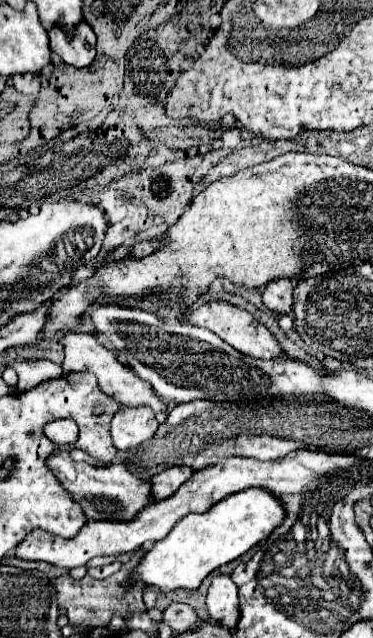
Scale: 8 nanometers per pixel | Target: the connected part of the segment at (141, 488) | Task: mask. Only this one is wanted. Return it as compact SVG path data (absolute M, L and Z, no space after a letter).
M60 451L48 459L48 465L50 469L54 469L60 483L72 493L72 499L80 501L88 519L132 521L148 503L154 501L150 479L132 475L124 463L116 463L110 467L92 467L88 463L76 463L70 459L68 451Z

